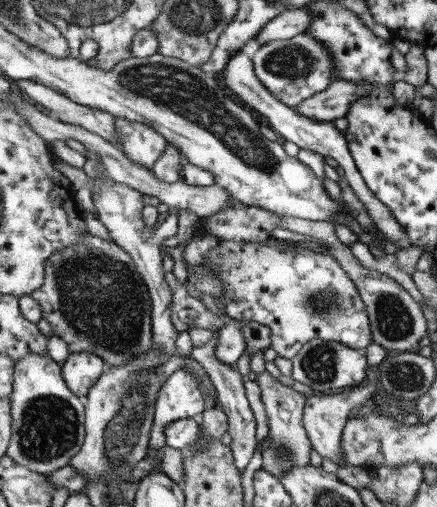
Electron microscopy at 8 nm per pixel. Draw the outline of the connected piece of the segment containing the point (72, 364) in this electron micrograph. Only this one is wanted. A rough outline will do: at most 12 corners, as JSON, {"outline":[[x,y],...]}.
{"outline":[[71,352],[62,369],[86,399],[107,367],[94,353]]}

